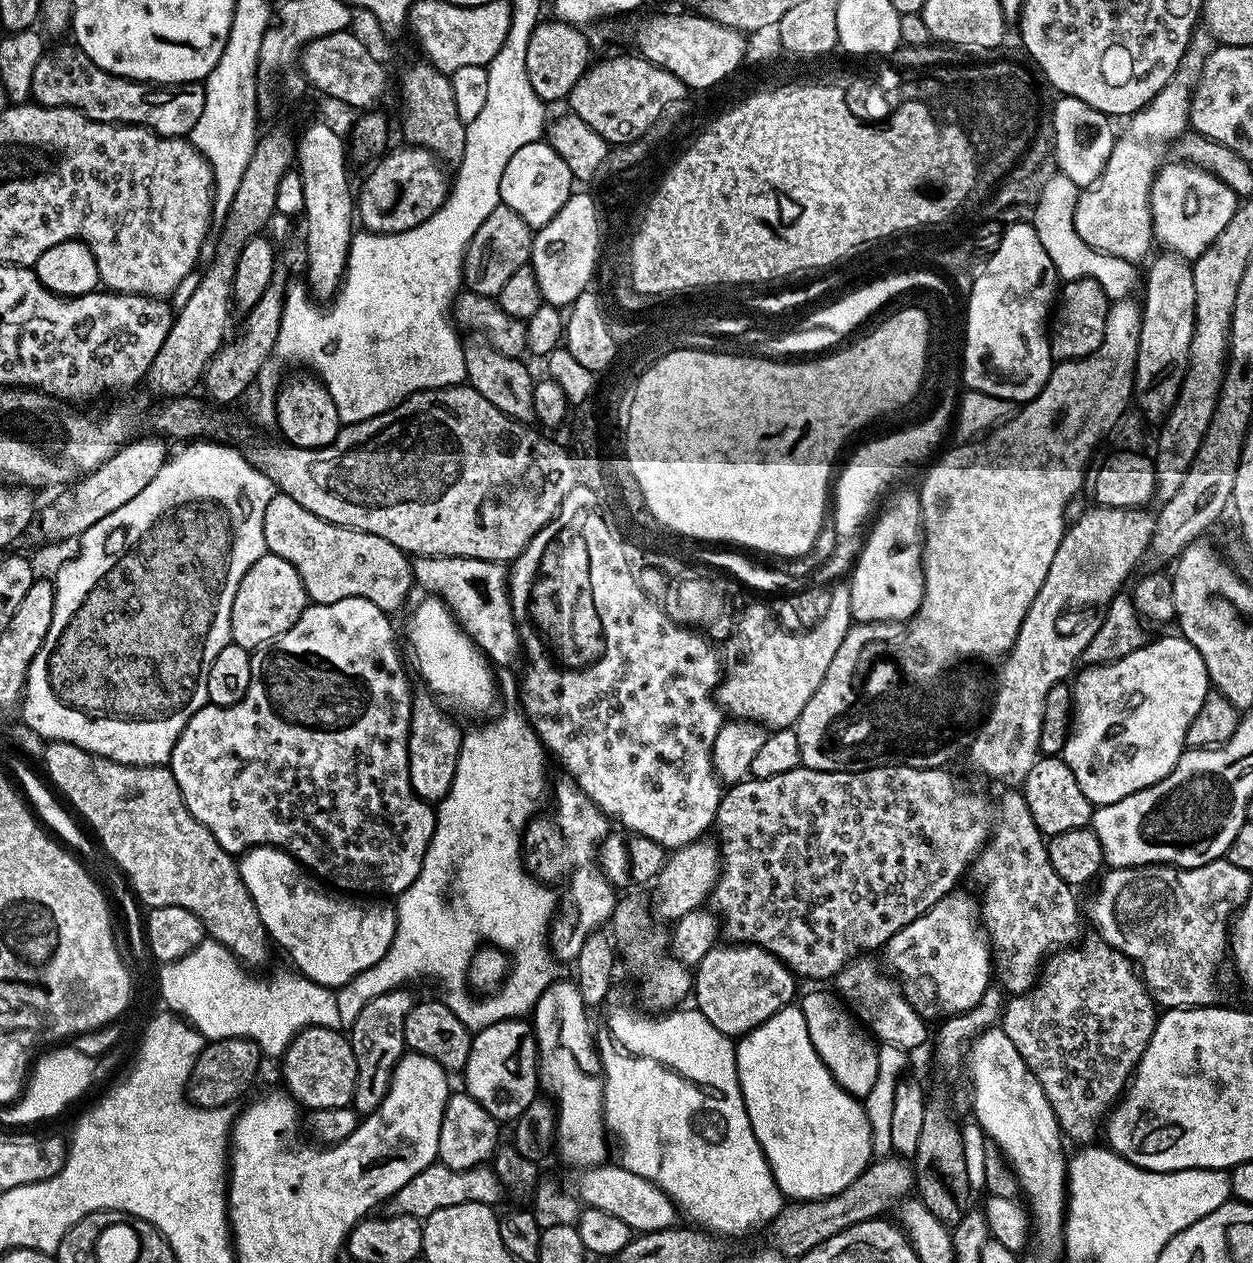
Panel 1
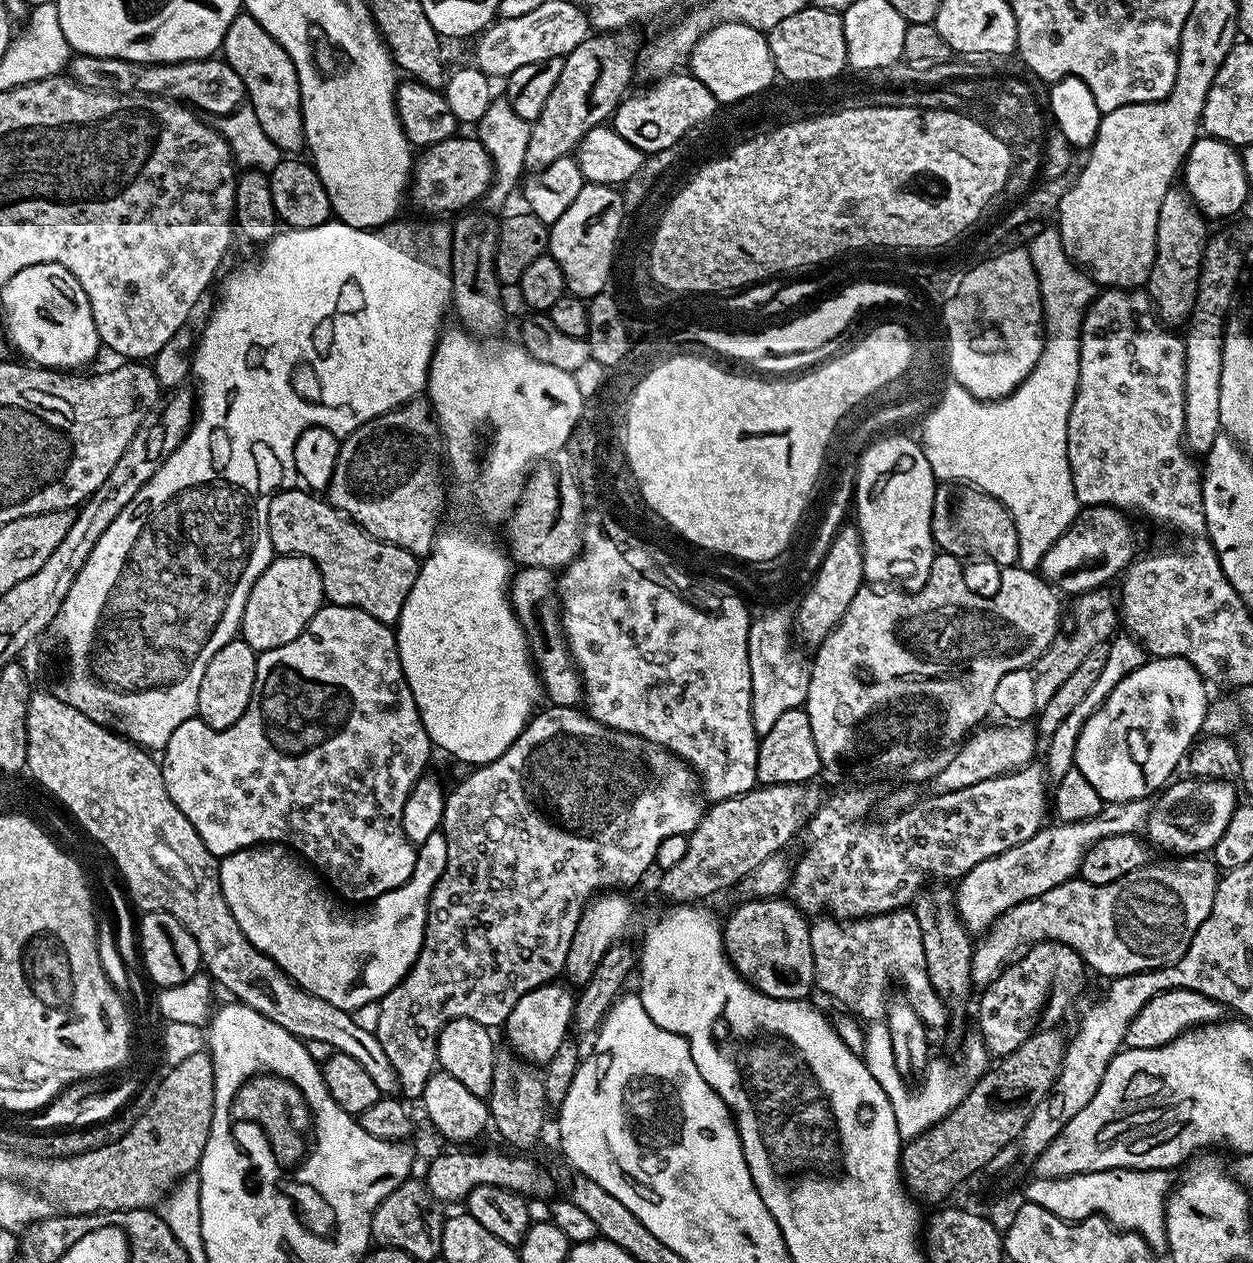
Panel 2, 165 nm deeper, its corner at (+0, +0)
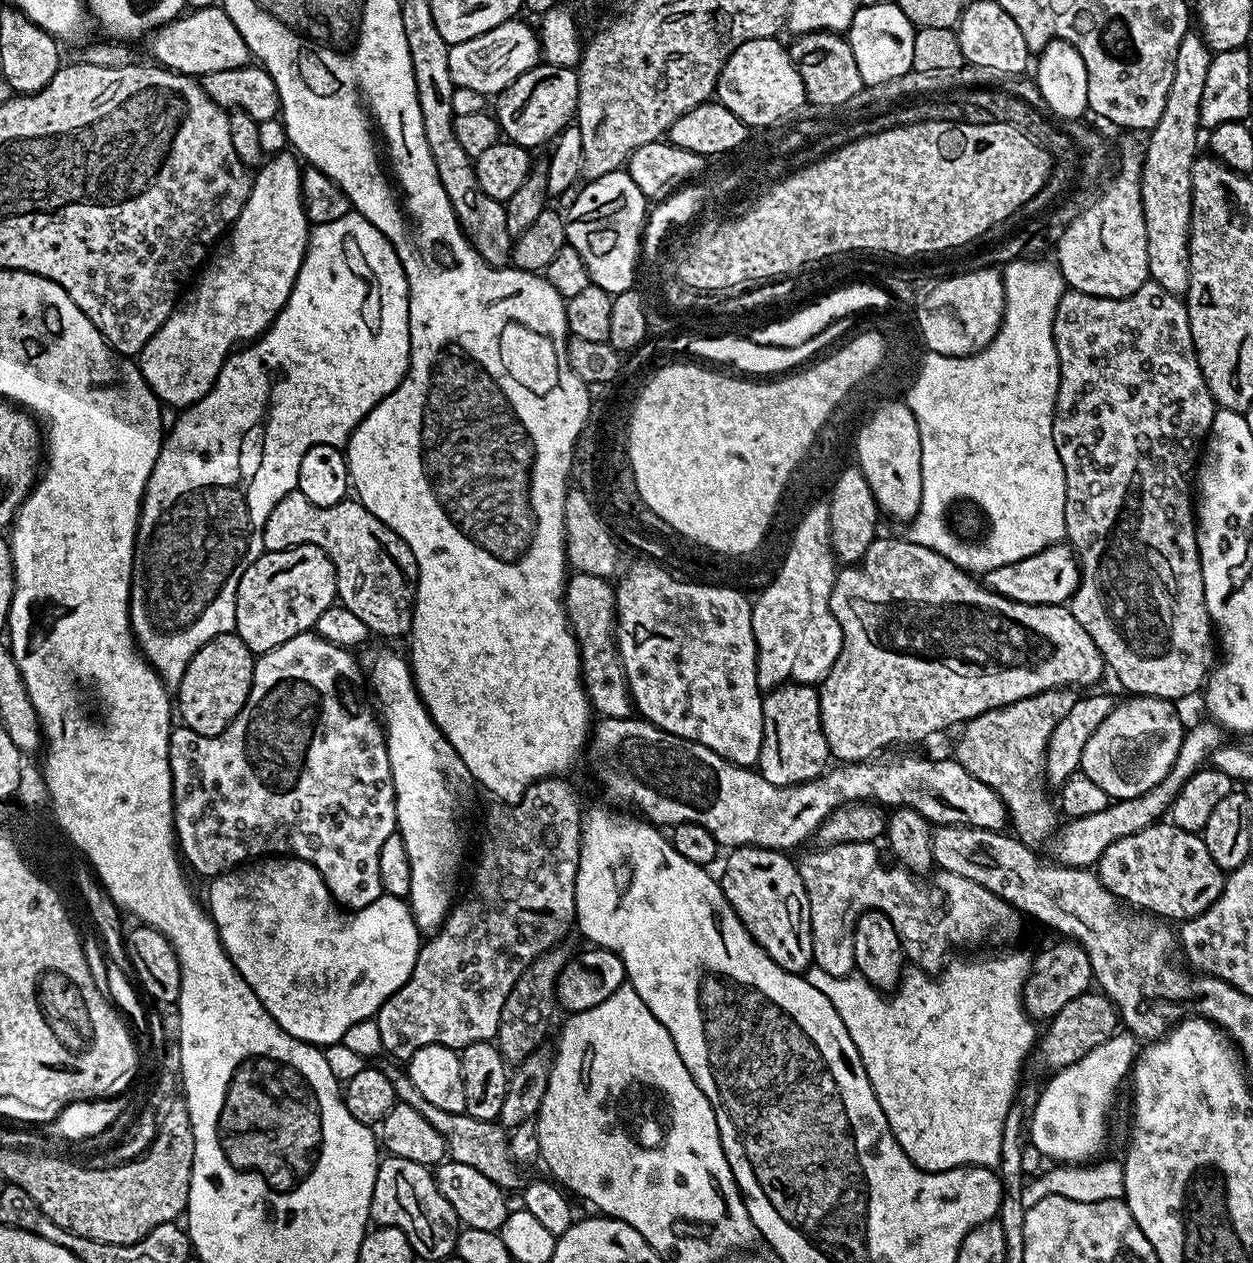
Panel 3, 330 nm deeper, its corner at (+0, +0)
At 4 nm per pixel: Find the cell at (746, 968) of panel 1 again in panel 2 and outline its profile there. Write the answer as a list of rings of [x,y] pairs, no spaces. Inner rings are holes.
[[[769,898],[769,899],[754,899],[745,900],[736,904],[737,908],[733,910],[728,916],[728,921],[723,921],[722,935],[724,937],[724,954],[728,957],[728,960],[735,968],[736,973],[740,975],[743,980],[748,981],[752,987],[756,988],[762,994],[766,994],[770,998],[775,1000],[803,1000],[809,994],[808,991],[813,991],[816,983],[816,975],[814,974],[814,954],[812,953],[812,947],[810,946],[810,920],[805,913],[801,912],[795,904],[789,902],[784,898]]]

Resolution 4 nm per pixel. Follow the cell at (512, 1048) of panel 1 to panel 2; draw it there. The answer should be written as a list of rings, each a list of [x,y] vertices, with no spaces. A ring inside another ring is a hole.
[[[560,983],[543,984],[518,998],[514,1010],[510,1010],[507,1022],[502,1025],[502,1032],[508,1035],[507,1047],[532,1066],[547,1065],[557,1053],[558,1046],[569,1039],[576,996],[568,993],[567,983]]]

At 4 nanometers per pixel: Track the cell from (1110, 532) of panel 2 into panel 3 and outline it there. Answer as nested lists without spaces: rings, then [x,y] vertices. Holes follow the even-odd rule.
[[[1052,544],[1038,554],[1030,554],[1030,558],[1022,558],[1019,562],[1010,562],[1006,566],[998,566],[983,573],[982,583],[992,592],[1014,602],[1067,605],[1080,584],[1080,561],[1077,560],[1071,544]]]

